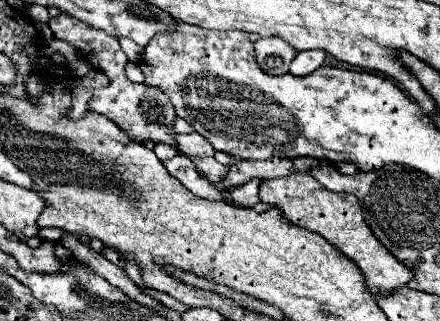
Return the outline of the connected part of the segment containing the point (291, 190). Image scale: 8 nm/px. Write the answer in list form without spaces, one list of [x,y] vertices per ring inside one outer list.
[[[295,171],[287,177],[281,179],[267,179],[261,181],[259,187],[259,199],[263,203],[271,203],[285,211],[285,219],[291,225],[311,229],[313,233],[319,233],[323,239],[327,239],[335,249],[339,249],[345,257],[349,257],[365,277],[365,285],[369,287],[371,293],[385,293],[397,287],[403,287],[413,273],[401,265],[371,233],[363,219],[363,211],[357,199],[345,193],[333,193],[327,191],[325,187],[319,189],[319,181],[311,177],[311,173]]]

